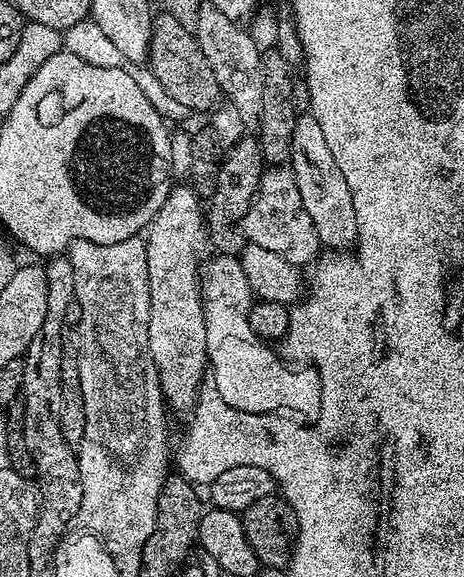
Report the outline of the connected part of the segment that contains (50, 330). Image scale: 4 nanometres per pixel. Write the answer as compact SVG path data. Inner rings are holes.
M53 256L44 263L43 269L47 276L47 316L43 320L43 328L38 332L37 338L31 340L28 350L23 355L23 376L21 377L20 401L25 402L25 415L21 418L21 434L25 437L25 446L33 457L33 466L37 469L35 485L39 491L39 509L37 511L37 523L33 529L33 535L29 541L30 555L52 555L60 547L63 539L70 533L69 525L81 513L81 501L83 500L83 484L81 473L77 463L78 451L68 440L61 438L57 430L57 416L54 413L57 405L57 393L61 390L61 365L63 364L63 352L61 351L61 337L63 336L63 316L67 316L67 308L74 305L75 271L68 257Z

